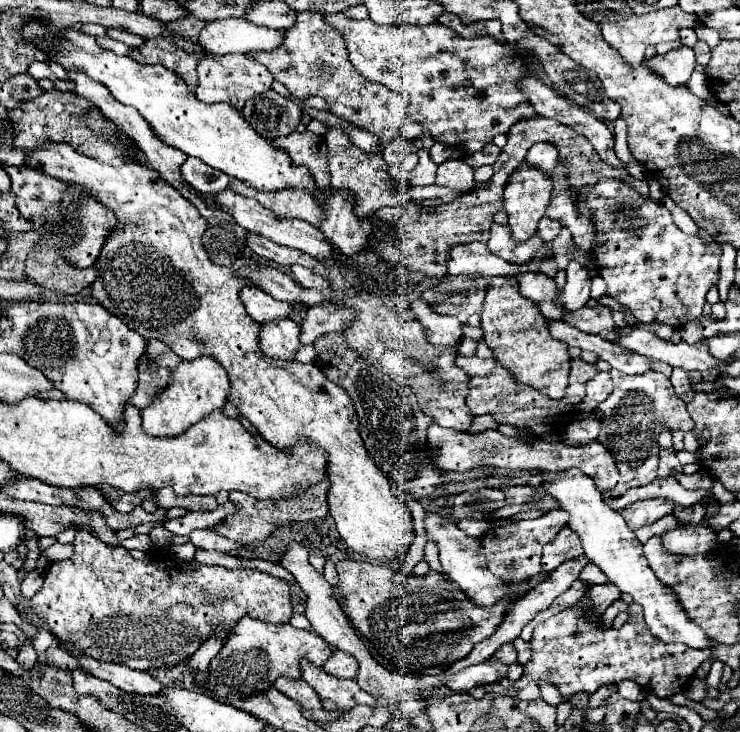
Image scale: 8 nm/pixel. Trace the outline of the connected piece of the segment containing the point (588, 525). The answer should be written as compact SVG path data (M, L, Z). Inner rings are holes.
M566 471L558 475L544 473L542 485L546 485L548 493L560 503L560 507L570 513L568 525L580 535L588 559L608 575L610 583L614 583L622 593L628 593L634 603L642 605L646 625L654 637L664 643L684 643L688 647L708 649L712 653L716 651L704 629L688 617L674 589L664 585L656 577L656 573L648 565L648 559L642 553L642 543L636 539L634 531L626 527L622 515L604 505L604 497L590 477L586 477L582 471Z

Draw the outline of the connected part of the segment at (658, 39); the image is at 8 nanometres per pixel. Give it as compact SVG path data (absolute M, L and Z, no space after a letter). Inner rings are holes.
M678 5L670 7L670 9L662 9L658 11L658 17L644 17L644 15L624 15L618 11L610 11L612 15L600 21L600 29L604 39L622 53L622 57L630 63L630 65L638 65L644 61L644 49L646 45L658 45L658 43L666 43L666 41L678 41L680 39L680 29L684 27L696 27L698 25L698 15L694 13L686 13L682 11Z

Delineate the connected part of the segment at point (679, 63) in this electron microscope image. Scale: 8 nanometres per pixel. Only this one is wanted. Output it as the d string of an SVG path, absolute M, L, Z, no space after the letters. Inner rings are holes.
M686 45L668 51L666 55L656 55L652 59L648 59L650 67L654 67L654 71L658 71L658 75L662 75L668 83L686 83L696 67L696 57L694 51Z

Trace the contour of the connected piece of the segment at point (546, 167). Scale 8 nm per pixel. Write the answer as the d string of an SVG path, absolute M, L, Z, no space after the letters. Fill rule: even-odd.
M534 143L524 161L542 173L552 173L558 165L558 149L550 143Z

